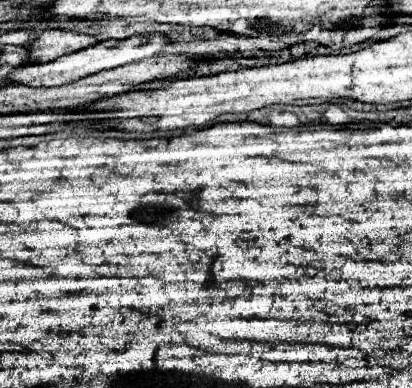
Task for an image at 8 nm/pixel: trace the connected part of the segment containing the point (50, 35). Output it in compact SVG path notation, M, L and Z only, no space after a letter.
M44 30L30 46L28 46L28 62L42 64L52 62L58 56L82 50L96 44L94 36L72 32L72 30Z

